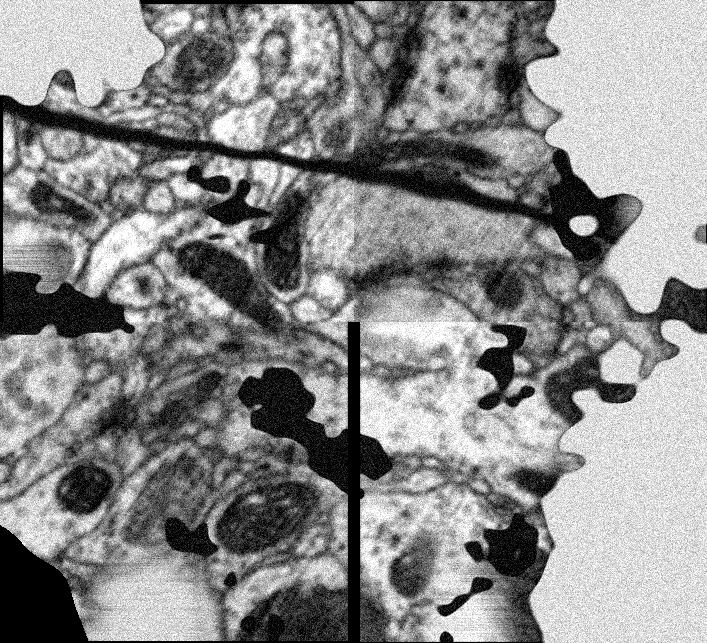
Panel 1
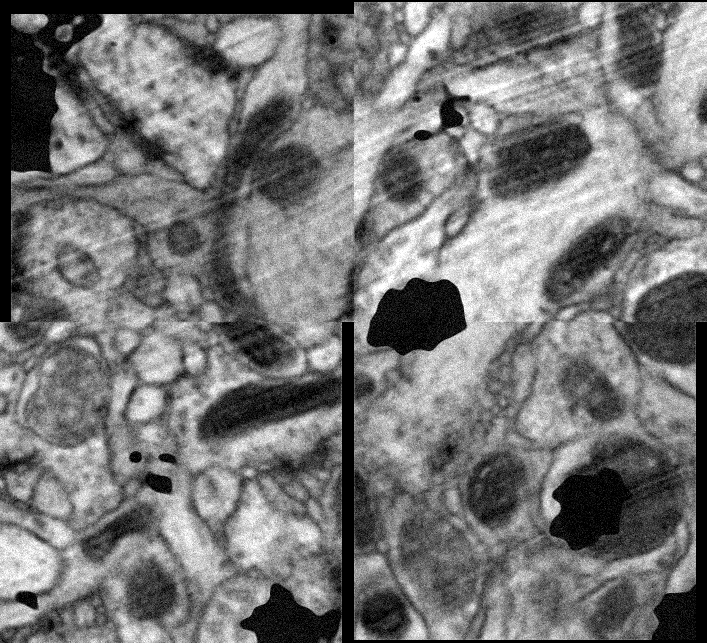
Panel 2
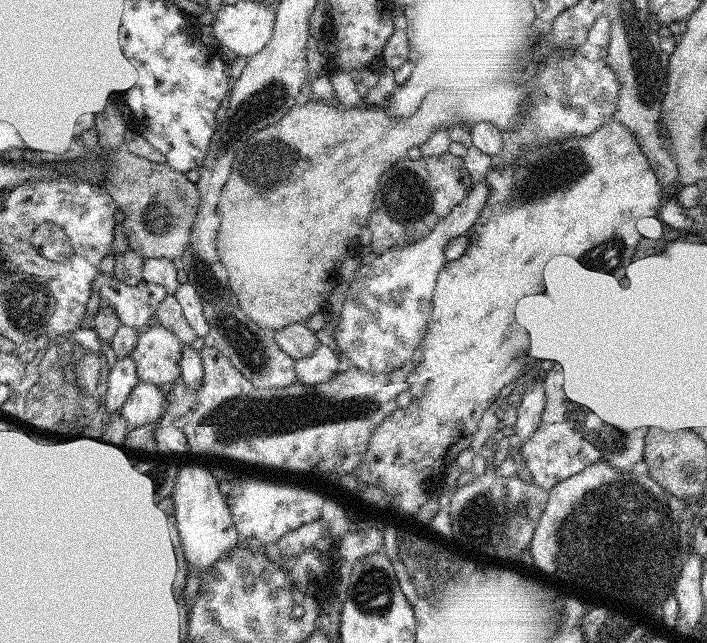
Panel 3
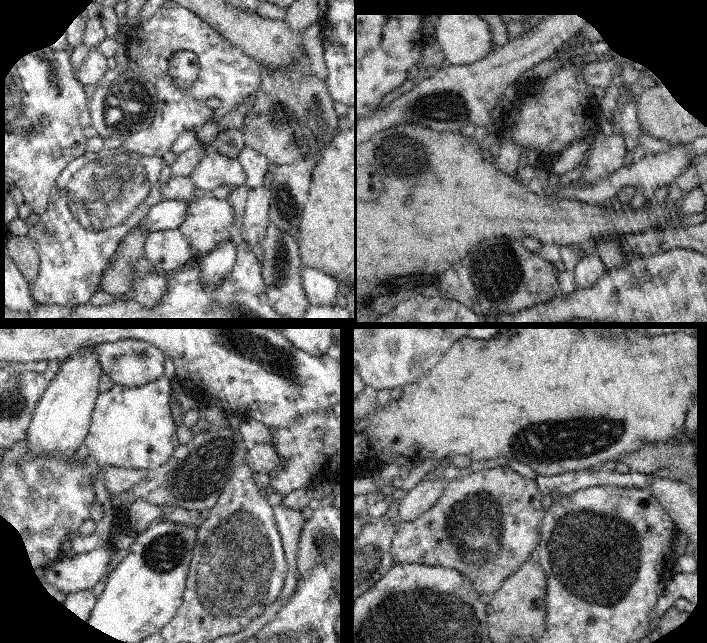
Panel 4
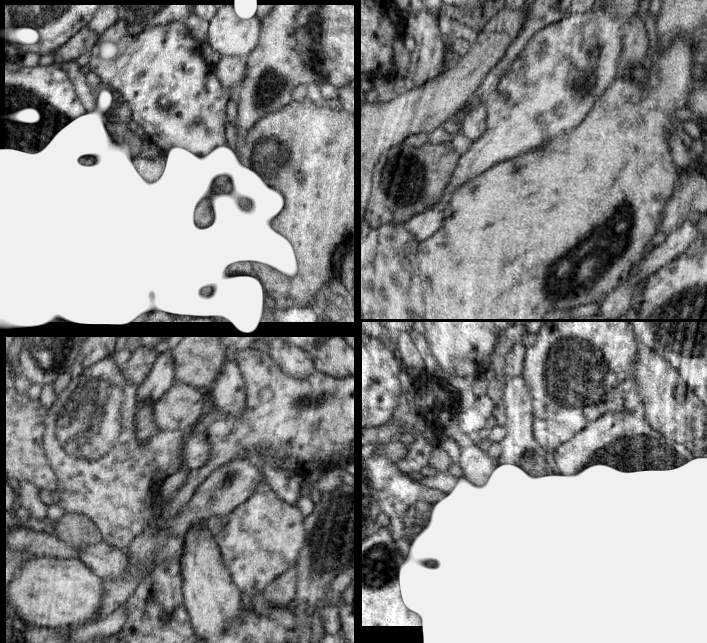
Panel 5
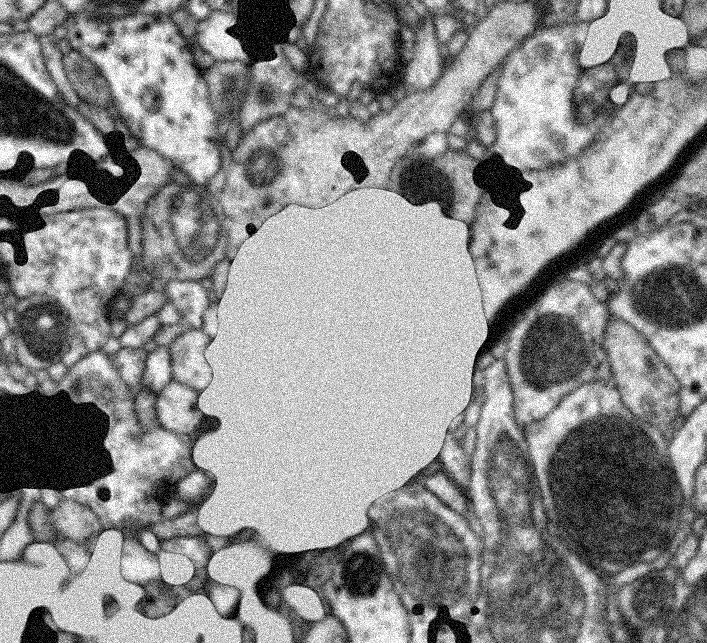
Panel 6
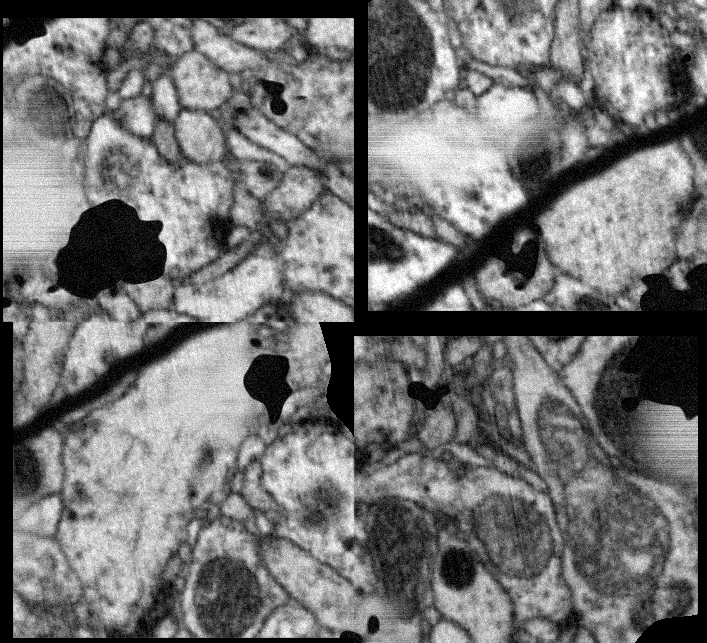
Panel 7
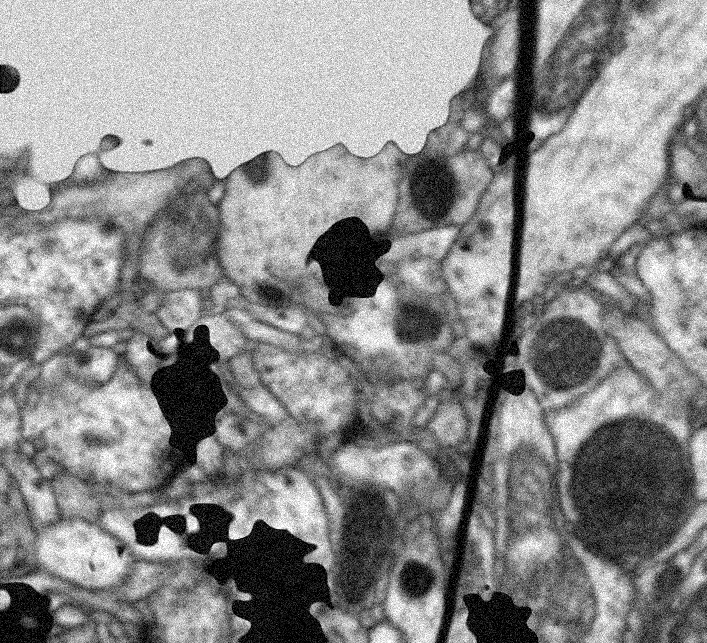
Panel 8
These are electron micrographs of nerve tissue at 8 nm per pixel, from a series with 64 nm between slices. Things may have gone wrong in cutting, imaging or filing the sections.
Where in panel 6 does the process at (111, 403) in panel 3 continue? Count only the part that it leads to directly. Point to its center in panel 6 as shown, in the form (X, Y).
(159, 370)

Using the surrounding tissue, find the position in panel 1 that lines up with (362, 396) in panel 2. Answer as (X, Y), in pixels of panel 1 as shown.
(290, 353)

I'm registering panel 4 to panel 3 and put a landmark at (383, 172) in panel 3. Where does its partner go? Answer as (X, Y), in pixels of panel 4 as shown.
(490, 236)

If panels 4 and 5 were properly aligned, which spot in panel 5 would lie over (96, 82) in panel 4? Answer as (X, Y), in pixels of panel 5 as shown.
(13, 344)

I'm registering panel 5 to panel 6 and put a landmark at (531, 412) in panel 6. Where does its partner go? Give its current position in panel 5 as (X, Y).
(554, 432)

